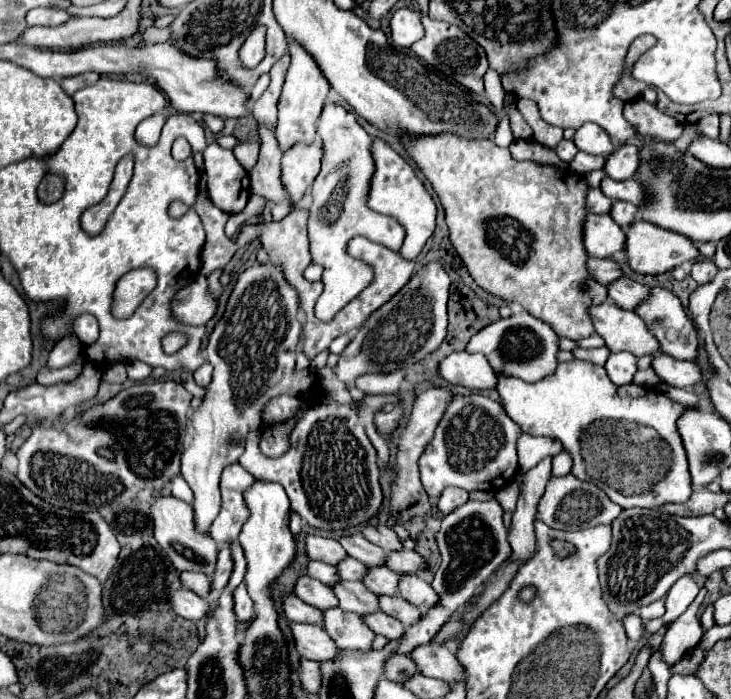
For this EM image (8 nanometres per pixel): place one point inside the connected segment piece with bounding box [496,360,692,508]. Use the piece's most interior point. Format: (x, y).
(624, 439)

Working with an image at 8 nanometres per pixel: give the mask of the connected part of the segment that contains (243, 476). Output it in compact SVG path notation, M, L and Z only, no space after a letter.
M230 464L224 468L220 476L222 508L210 526L210 536L216 542L234 542L238 538L242 524L248 520L244 492L250 484L254 484L254 478L240 464Z

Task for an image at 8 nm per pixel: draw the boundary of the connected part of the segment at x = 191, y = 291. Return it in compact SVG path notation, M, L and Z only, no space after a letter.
M200 274L174 300L174 316L186 324L206 324L218 310L218 298L210 294L206 276Z

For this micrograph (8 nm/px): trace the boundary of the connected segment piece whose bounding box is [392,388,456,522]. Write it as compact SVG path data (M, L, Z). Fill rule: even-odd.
M428 388L414 402L414 408L412 408L408 424L402 432L402 438L398 444L398 456L396 456L398 474L396 474L394 486L392 486L392 512L398 518L398 522L406 522L412 516L422 516L422 514L430 512L430 498L426 496L426 492L420 484L420 476L418 476L418 458L424 452L426 444L432 440L434 430L436 430L438 422L442 420L444 412L454 396L456 394L450 388Z

